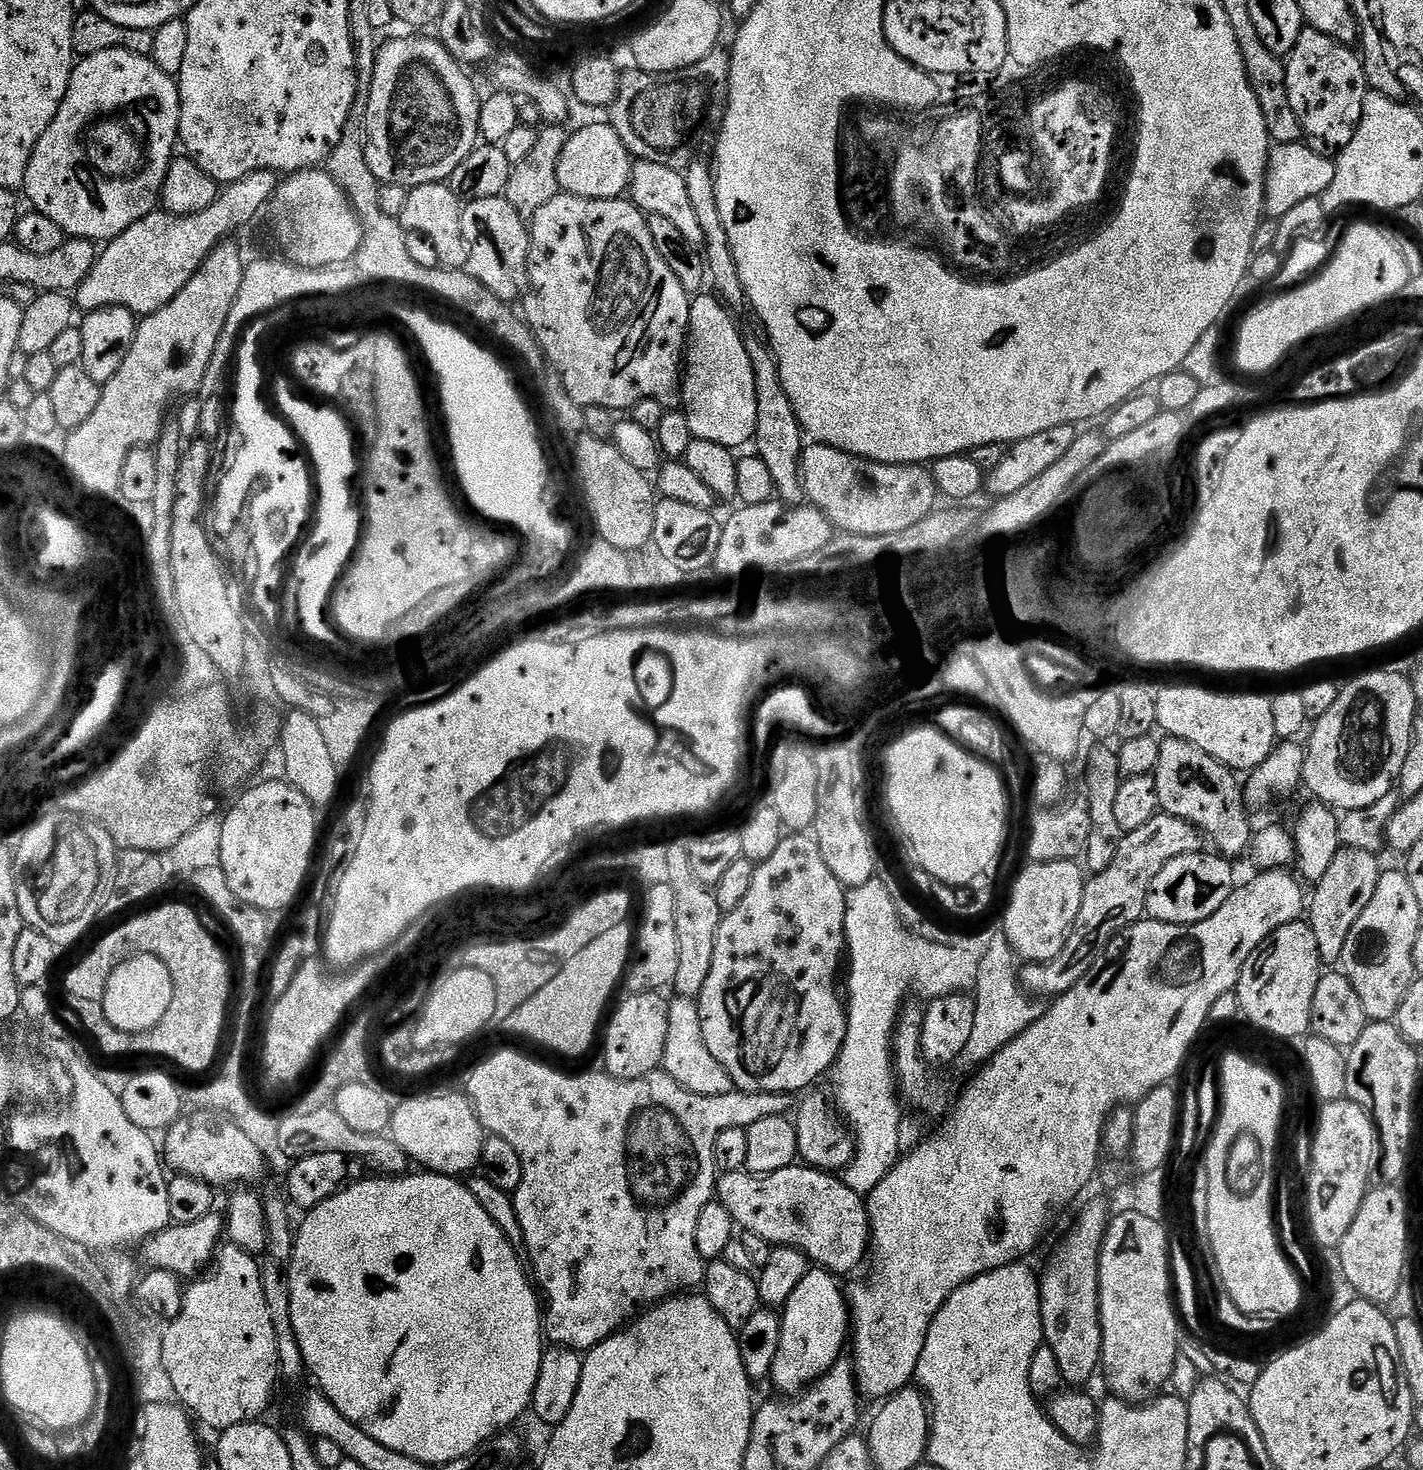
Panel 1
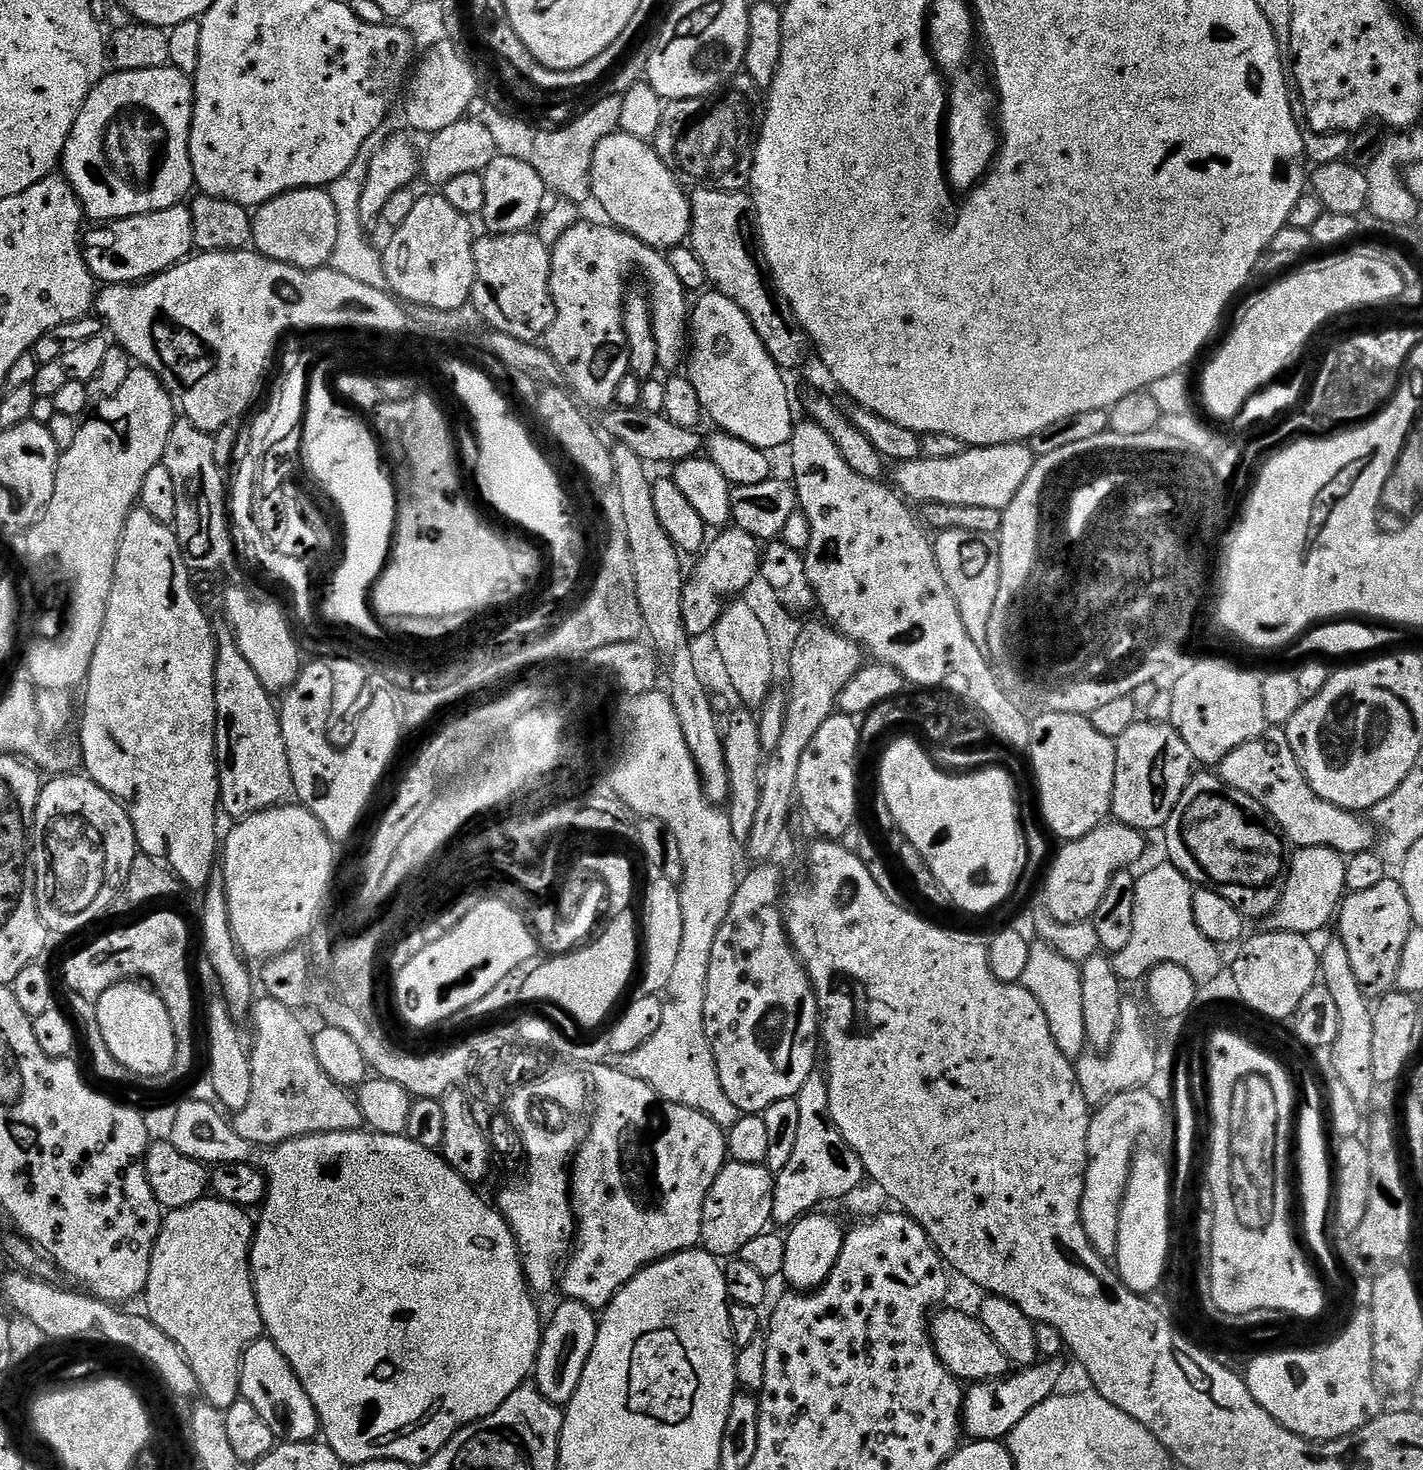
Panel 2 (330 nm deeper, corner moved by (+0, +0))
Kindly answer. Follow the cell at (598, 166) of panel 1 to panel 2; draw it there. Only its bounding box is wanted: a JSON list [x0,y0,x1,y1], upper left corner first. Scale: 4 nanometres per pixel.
[592,131,692,250]

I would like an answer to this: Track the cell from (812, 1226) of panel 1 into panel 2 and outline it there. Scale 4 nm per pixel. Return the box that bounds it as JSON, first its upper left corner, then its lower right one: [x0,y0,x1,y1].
[930,1308,1010,1382]

